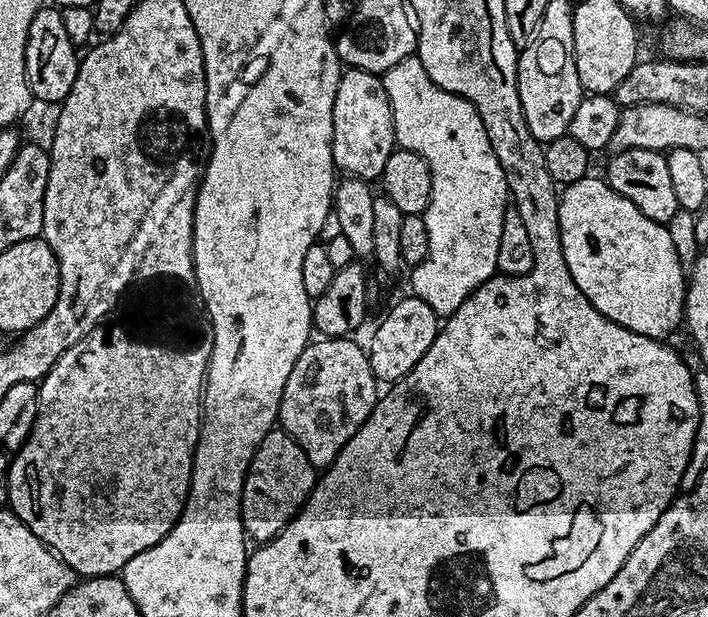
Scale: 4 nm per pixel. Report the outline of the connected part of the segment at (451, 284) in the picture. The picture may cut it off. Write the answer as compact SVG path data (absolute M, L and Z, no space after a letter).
M413 54L398 66L383 73L384 89L390 98L396 143L403 151L418 154L426 162L432 179L430 202L423 212L426 234L430 234L430 250L422 263L412 272L411 295L422 298L430 310L441 318L447 318L478 290L490 277L498 272L498 246L501 245L503 216L510 209L506 174L490 146L486 126L478 110L466 98L439 88L420 65L420 57Z

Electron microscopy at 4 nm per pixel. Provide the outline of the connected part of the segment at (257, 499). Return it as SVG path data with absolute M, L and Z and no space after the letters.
M283 430L268 432L266 438L262 438L260 449L254 454L244 479L242 507L247 535L256 542L275 538L303 508L317 482L317 469L313 468L310 458L306 458L302 446L298 446L298 442Z

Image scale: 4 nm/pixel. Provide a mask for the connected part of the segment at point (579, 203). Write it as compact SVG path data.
M592 179L569 184L559 193L558 226L566 266L578 290L610 322L664 340L684 320L686 265L674 250L667 224L646 218L603 179Z

